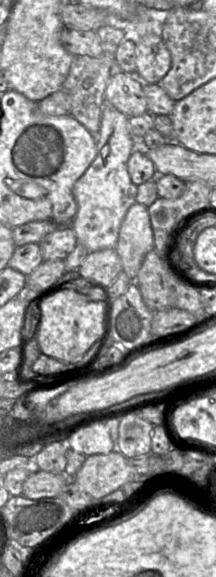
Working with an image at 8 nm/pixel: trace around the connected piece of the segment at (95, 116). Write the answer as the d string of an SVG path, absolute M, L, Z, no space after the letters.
M103 25L97 30L97 34L102 43L103 53L98 57L74 56L68 77L62 85L62 89L71 97L71 116L90 132L96 145L100 131L105 90L112 75L118 70L115 54L118 46L126 39L126 32L110 25Z

